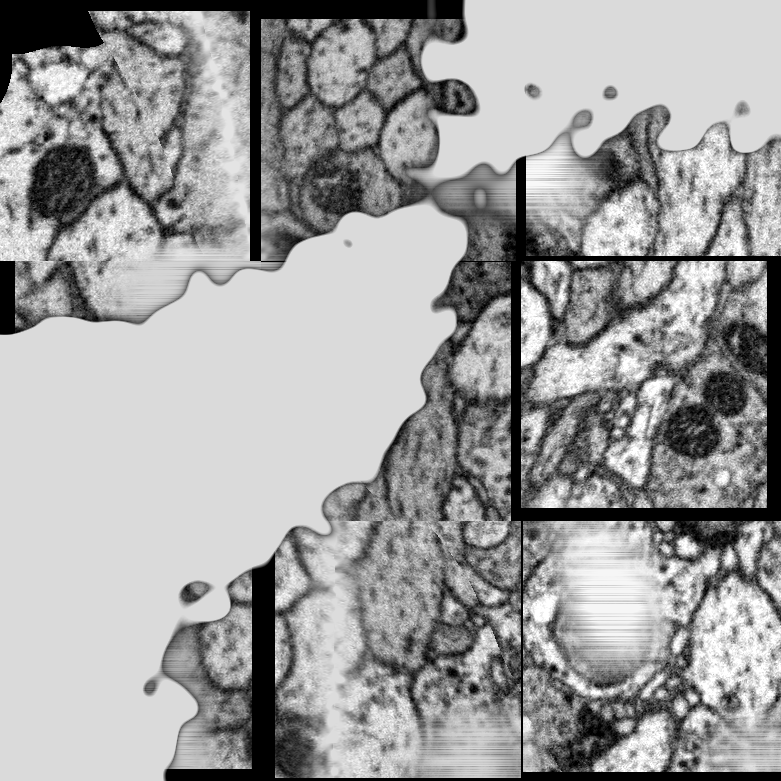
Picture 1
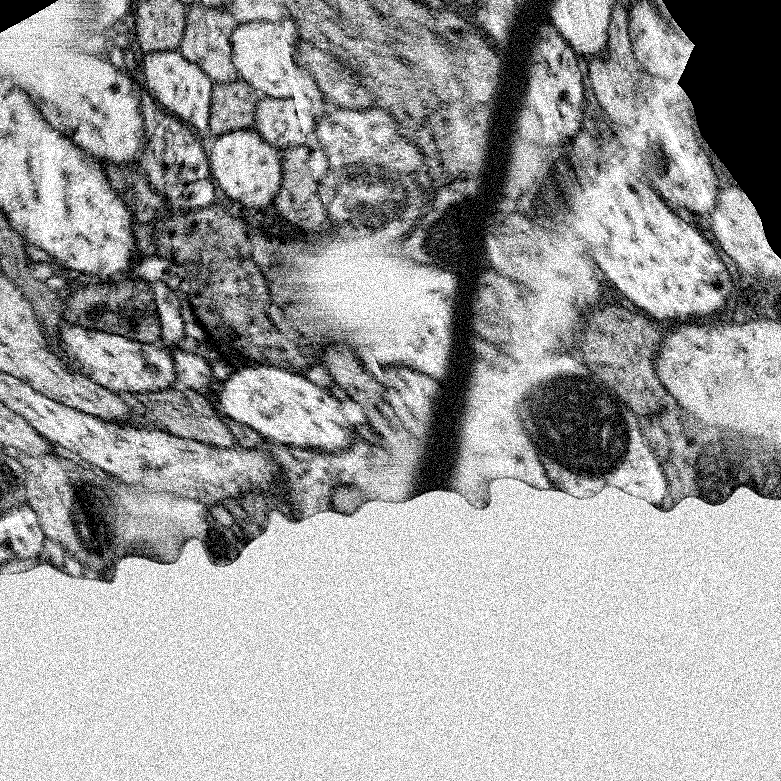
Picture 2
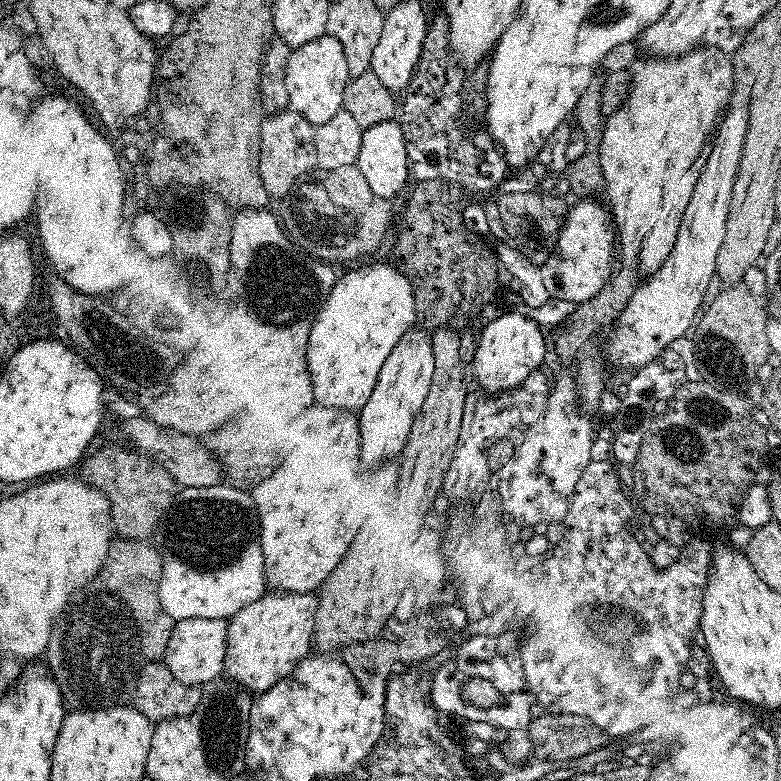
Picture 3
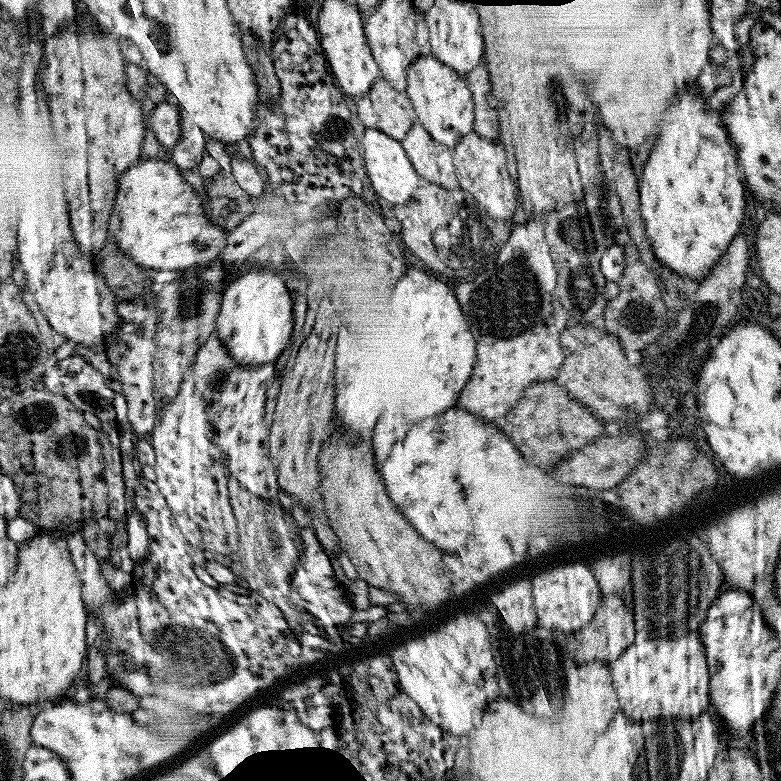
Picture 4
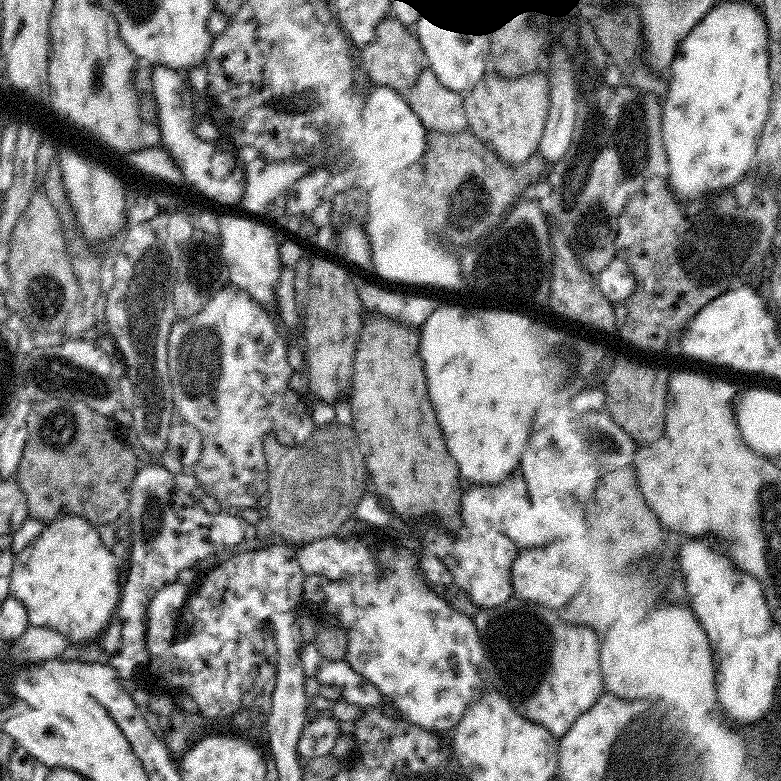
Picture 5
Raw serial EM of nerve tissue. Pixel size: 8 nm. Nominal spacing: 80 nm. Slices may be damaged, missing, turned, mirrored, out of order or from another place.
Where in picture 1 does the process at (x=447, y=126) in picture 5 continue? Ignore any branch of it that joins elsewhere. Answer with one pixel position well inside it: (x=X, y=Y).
(x=359, y=124)

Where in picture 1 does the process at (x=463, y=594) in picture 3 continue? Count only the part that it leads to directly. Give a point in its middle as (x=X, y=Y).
(x=464, y=517)

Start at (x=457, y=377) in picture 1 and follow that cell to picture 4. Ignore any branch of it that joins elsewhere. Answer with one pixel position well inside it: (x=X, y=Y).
(x=256, y=314)

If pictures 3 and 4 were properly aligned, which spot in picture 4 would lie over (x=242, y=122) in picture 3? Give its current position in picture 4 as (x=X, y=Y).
(x=519, y=158)

